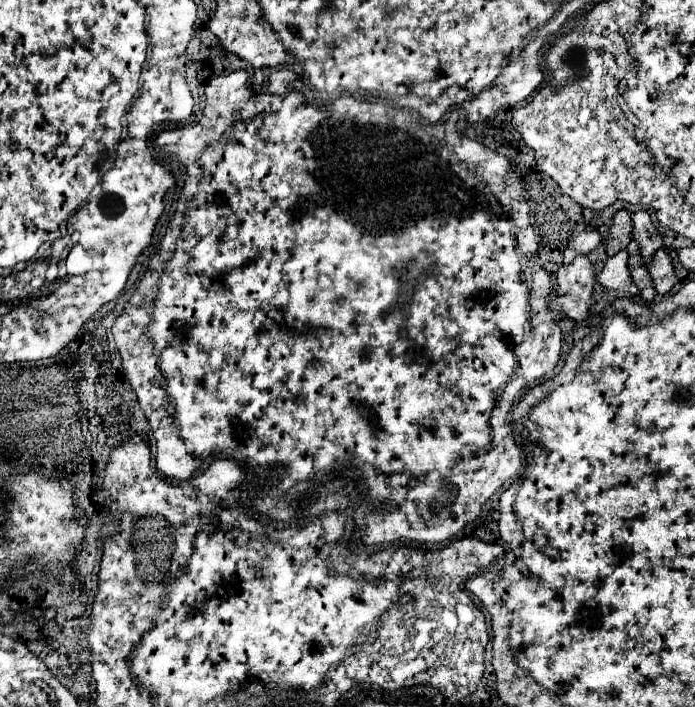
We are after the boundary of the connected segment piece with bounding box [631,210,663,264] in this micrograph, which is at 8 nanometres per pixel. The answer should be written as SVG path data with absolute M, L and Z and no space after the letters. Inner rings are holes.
M645 210L631 214L631 222L633 222L633 240L639 244L639 252L641 252L643 262L649 264L655 250L661 248L663 238L657 232L657 228L653 226L653 222Z

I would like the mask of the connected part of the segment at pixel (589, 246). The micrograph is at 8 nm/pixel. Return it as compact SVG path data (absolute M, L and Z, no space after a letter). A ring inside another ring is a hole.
M581 232L577 238L573 238L567 244L567 248L573 250L575 254L589 254L599 242L601 242L601 234L599 232Z

